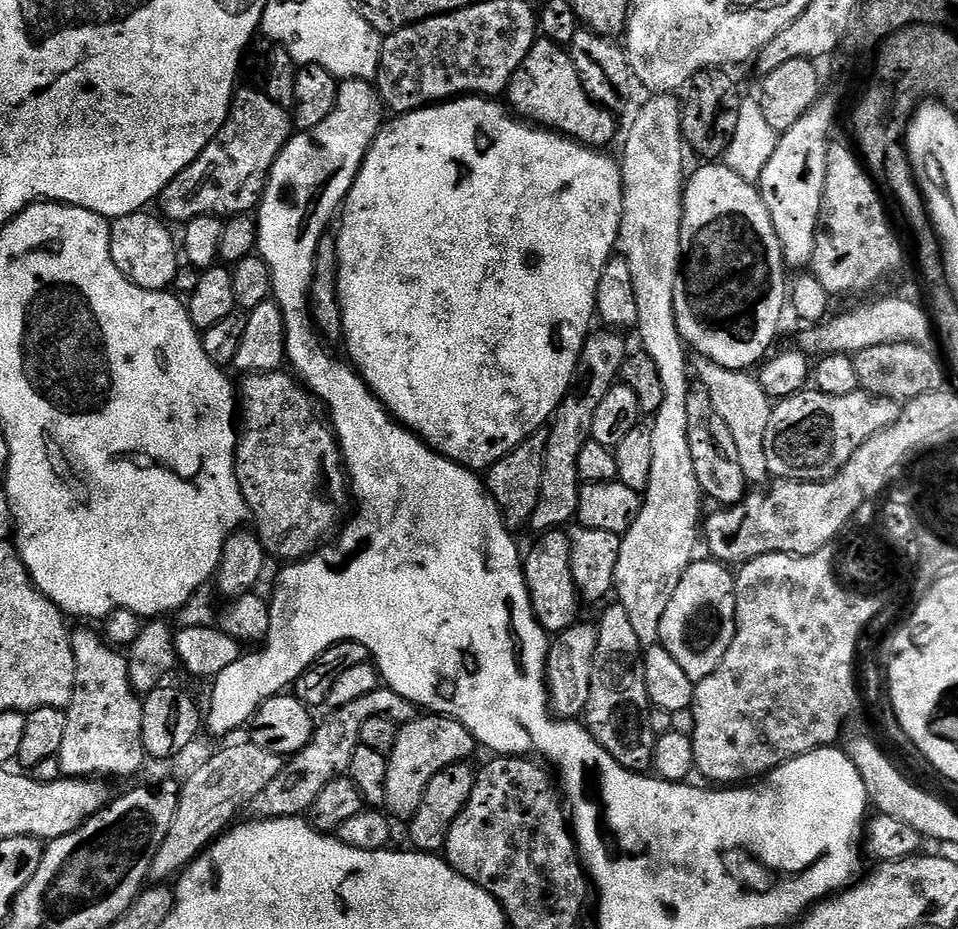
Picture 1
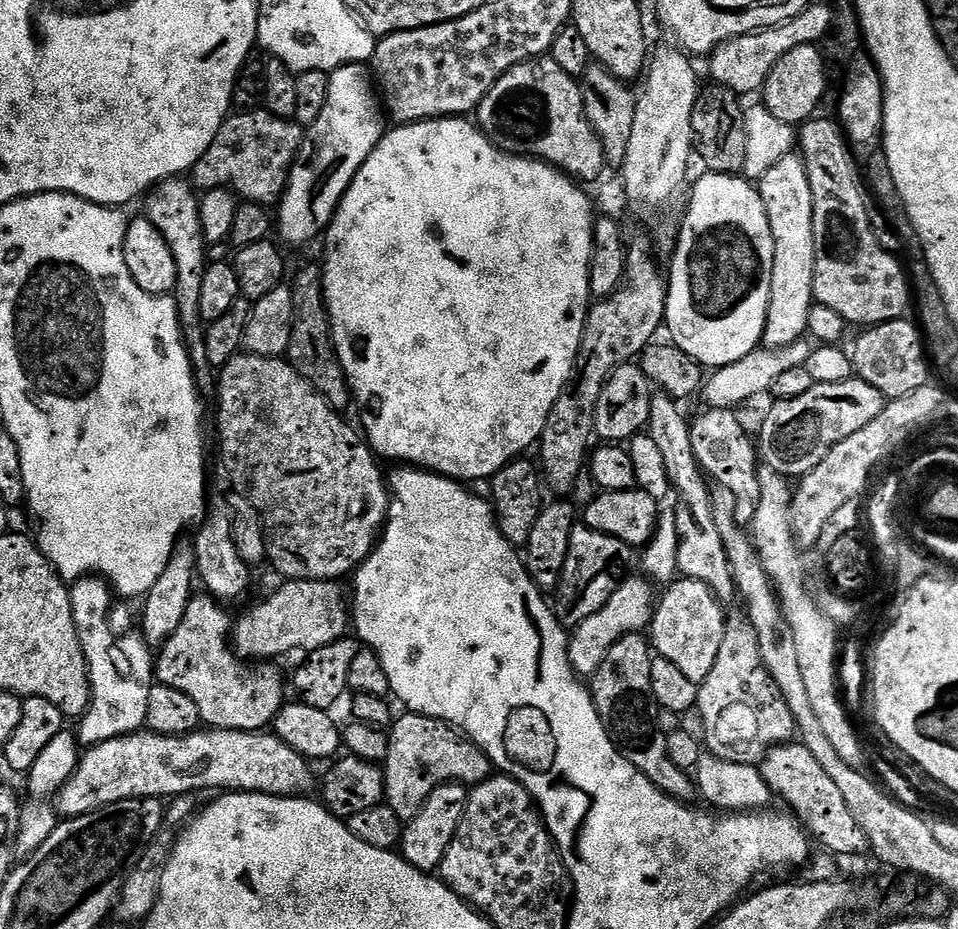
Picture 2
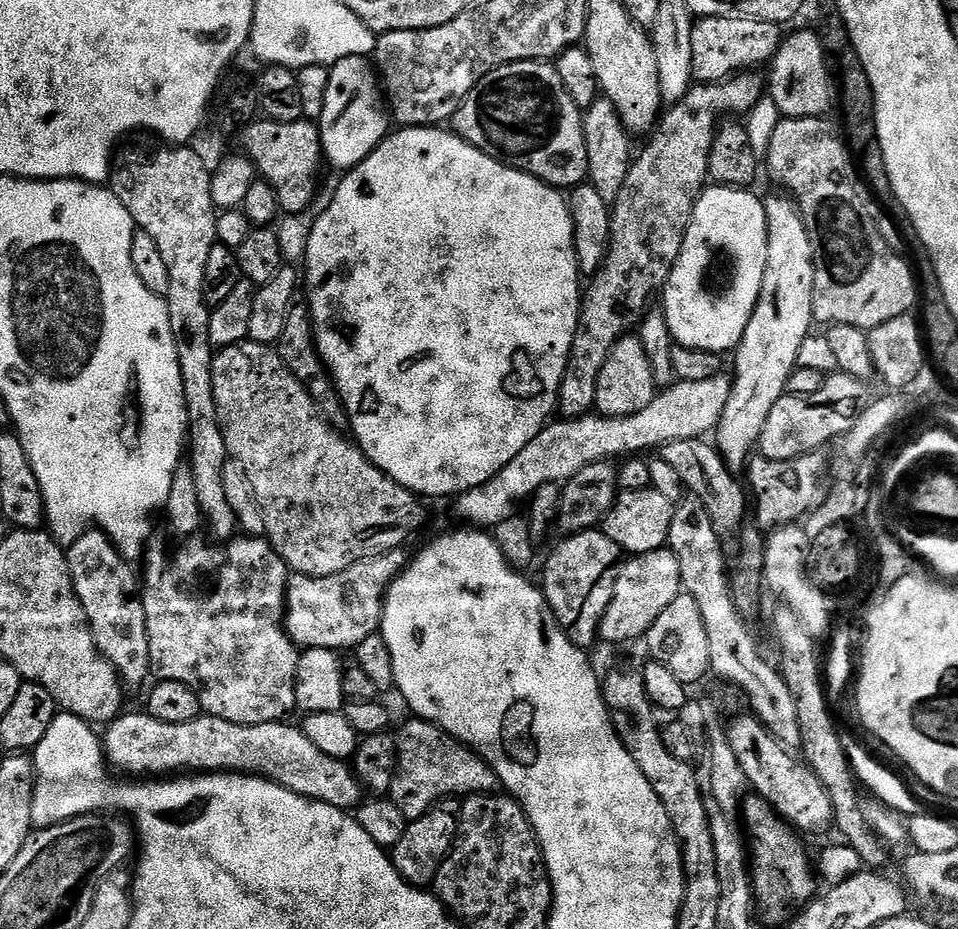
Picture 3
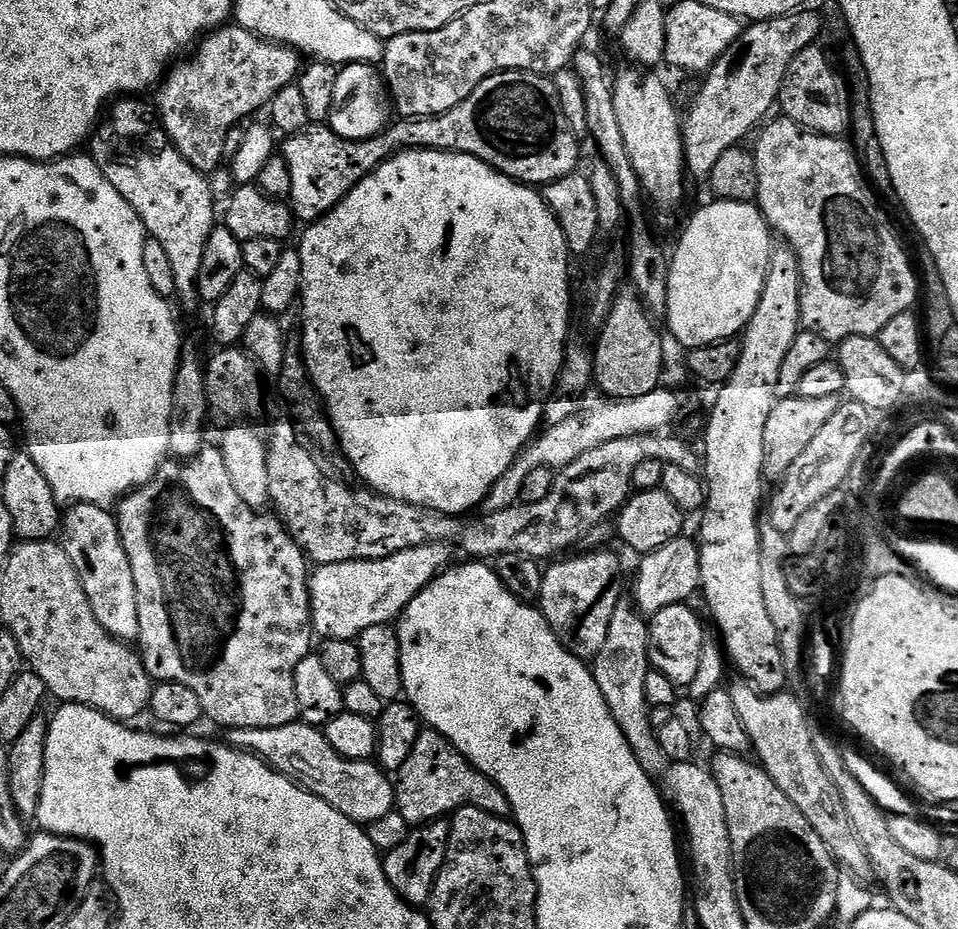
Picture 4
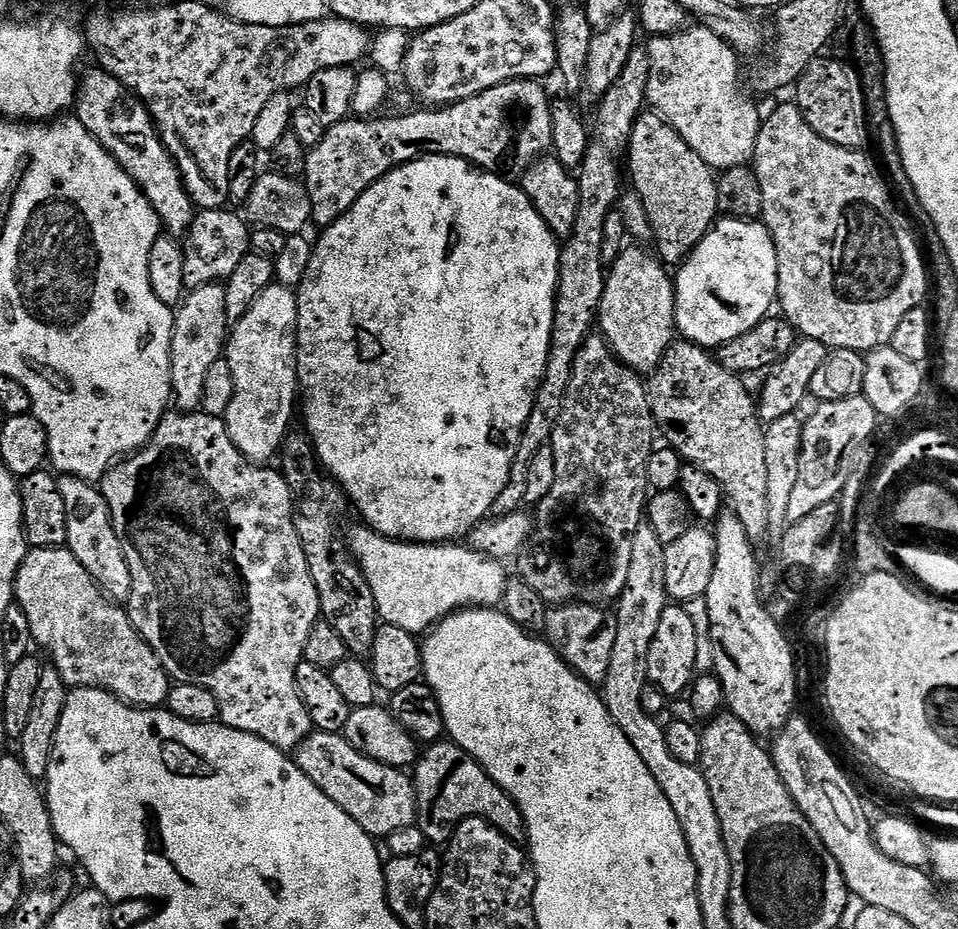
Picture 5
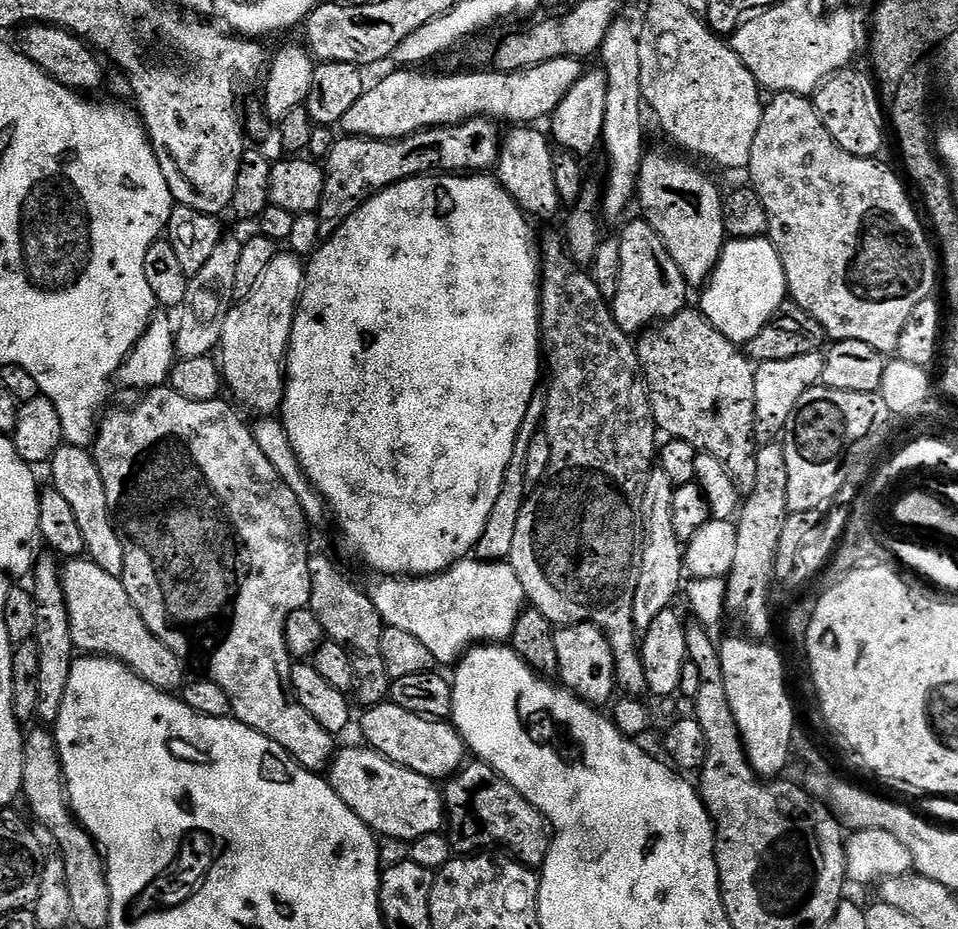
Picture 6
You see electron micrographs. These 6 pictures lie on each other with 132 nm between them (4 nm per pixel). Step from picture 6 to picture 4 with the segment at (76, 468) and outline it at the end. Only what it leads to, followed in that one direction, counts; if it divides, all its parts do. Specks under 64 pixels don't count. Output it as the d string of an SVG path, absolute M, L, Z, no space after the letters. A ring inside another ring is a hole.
M97 504L71 505L62 516L62 543L70 562L74 562L74 570L78 570L94 618L114 639L139 641L138 590L134 590L134 570L130 570L130 558L126 558L115 515Z

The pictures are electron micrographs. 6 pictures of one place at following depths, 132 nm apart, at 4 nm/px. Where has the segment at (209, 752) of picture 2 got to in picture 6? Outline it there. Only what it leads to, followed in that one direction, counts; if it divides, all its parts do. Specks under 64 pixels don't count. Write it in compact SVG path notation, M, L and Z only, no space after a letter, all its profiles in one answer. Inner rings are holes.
M341 747L333 755L326 776L338 798L342 798L368 828L381 837L411 842L422 838L422 834L434 834L445 827L444 793L437 781L390 762L372 748L359 747Z

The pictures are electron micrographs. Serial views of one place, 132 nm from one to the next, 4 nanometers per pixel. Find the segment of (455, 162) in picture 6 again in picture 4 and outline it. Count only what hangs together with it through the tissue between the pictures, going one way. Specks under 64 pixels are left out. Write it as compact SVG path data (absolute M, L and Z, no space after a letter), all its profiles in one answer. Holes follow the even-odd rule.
M499 72L486 78L454 110L444 112L441 116L418 116L400 118L389 123L383 132L365 140L347 140L342 138L331 126L309 126L296 135L289 135L282 144L282 155L290 170L290 186L292 194L290 207L297 217L304 222L320 220L362 178L366 178L378 166L382 166L391 156L405 150L430 148L438 152L461 152L467 156L476 156L491 168L496 168L503 176L517 180L519 184L543 186L550 182L558 182L558 178L566 178L577 171L580 165L581 141L570 130L570 122L566 114L562 114L562 102L558 98L558 90L554 86L551 75L538 72Z

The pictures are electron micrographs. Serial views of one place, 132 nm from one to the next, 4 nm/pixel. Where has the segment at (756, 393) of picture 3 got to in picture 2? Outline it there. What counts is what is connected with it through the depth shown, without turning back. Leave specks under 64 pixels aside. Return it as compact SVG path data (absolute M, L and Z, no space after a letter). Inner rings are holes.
M799 155L782 158L758 182L758 191L766 206L770 234L774 234L774 270L770 282L770 306L763 343L769 348L790 346L807 333L810 310L814 303L814 198L810 178Z

